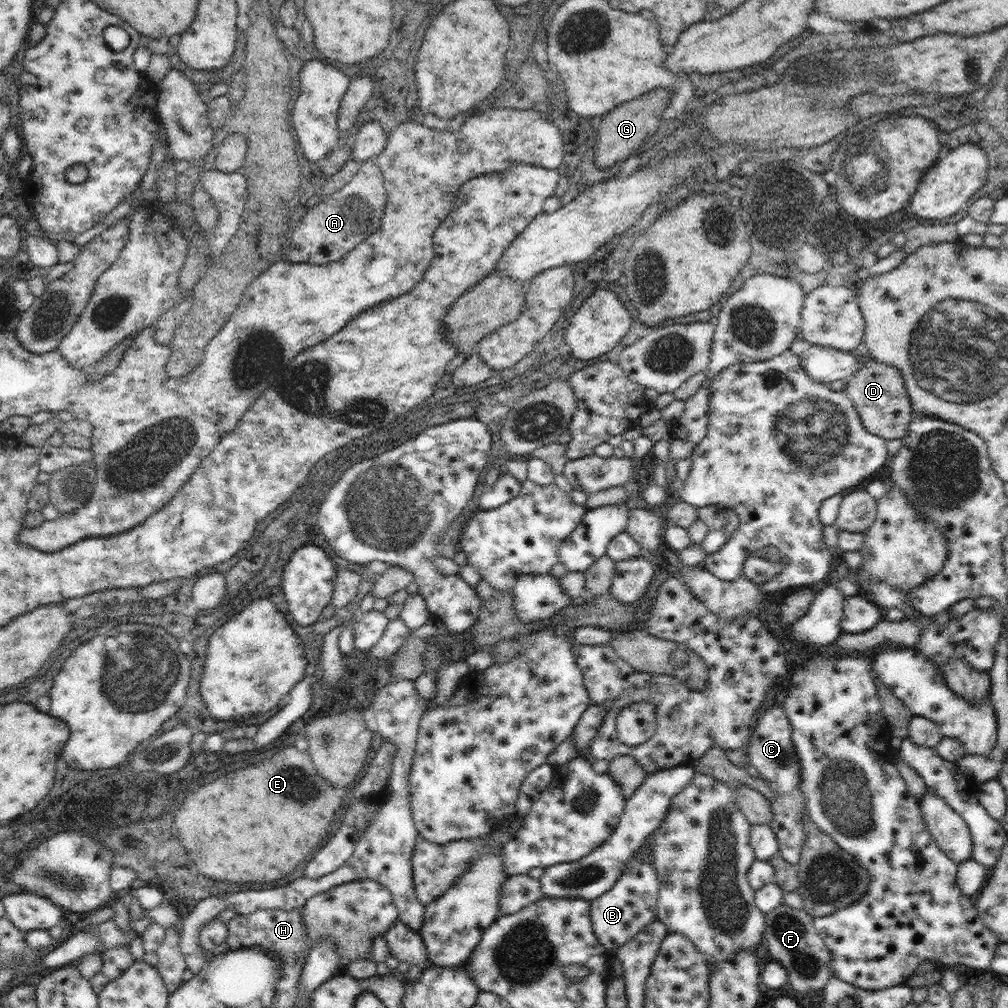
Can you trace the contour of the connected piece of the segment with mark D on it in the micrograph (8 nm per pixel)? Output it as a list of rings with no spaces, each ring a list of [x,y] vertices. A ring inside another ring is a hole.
[[[861,351],[861,355],[862,367],[846,378],[843,390],[852,400],[864,428],[888,441],[906,436],[914,412],[902,373],[898,368],[877,361],[864,351]]]

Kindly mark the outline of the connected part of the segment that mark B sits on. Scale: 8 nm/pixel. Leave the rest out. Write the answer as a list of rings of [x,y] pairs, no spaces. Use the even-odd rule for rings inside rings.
[[[648,838],[636,850],[632,860],[622,868],[622,874],[618,876],[616,884],[602,896],[590,901],[590,918],[594,933],[611,954],[614,954],[620,945],[626,943],[654,918],[657,918],[660,880],[658,880],[658,874],[652,864],[654,858],[652,858],[650,847],[652,847],[652,842]]]

